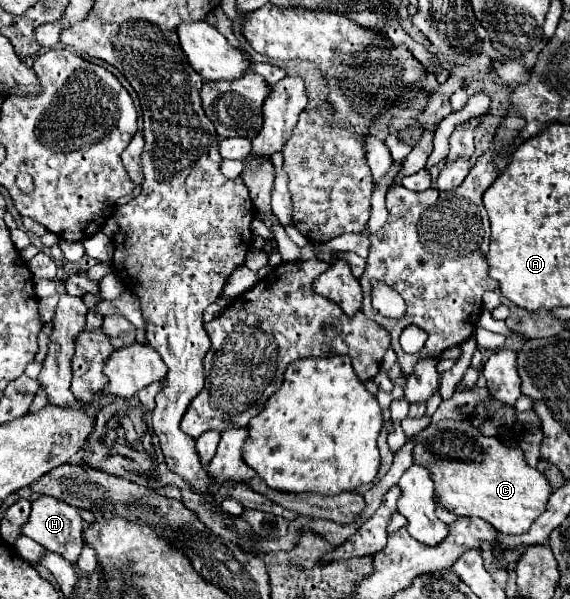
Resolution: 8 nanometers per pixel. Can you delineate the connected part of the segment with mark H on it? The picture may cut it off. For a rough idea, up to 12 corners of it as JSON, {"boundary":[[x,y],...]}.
{"boundary":[[41,495],[21,533],[77,561],[79,509]]}

